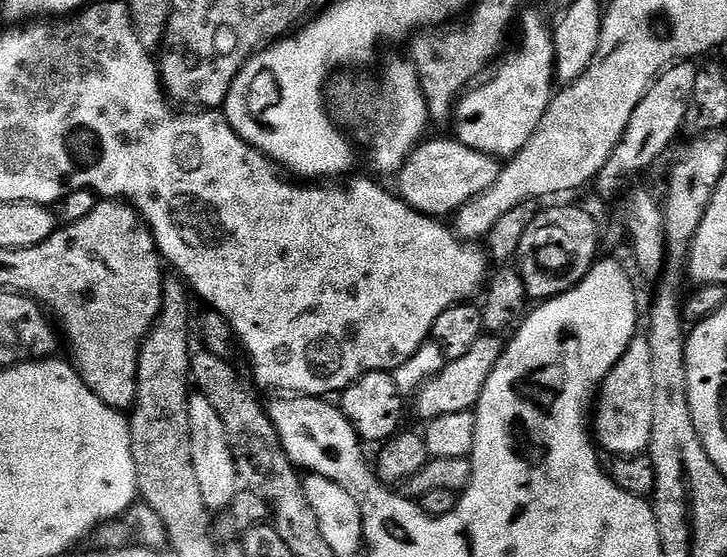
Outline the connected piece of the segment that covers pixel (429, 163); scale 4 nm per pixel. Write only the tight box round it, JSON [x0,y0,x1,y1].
[398,138,501,218]

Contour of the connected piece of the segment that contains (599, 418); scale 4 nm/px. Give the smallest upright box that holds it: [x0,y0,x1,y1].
[594,338,654,457]

